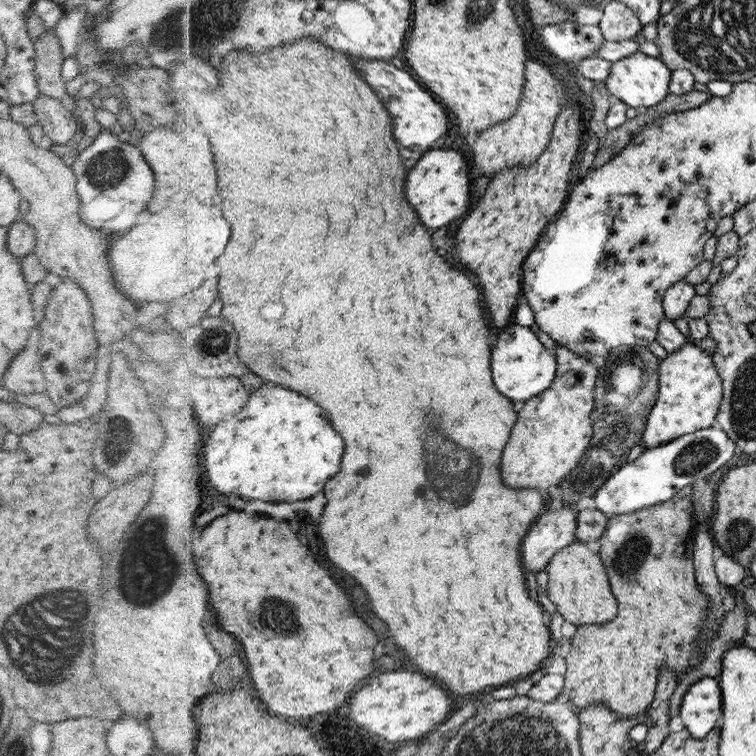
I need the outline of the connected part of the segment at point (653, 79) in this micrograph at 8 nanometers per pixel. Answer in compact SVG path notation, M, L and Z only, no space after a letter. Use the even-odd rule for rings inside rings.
M635 52L611 64L611 71L605 85L611 94L617 96L628 106L637 110L660 105L669 96L671 70L662 59L651 57L643 52Z

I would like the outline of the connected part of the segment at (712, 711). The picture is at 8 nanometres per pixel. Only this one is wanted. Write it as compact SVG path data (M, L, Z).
M702 677L693 682L683 694L679 708L679 718L684 729L696 738L708 736L718 720L718 714L723 712L723 691L717 678Z

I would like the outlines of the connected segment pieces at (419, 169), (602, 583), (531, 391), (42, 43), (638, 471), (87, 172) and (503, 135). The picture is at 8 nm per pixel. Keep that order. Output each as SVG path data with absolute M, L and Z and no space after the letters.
M429 150L410 172L410 202L418 206L418 214L428 228L436 230L440 226L450 224L452 220L460 218L468 212L470 204L470 178L468 178L468 164L460 152L454 150Z
M575 539L564 549L559 550L549 562L546 572L548 572L549 599L557 606L557 612L577 627L613 621L620 612L617 597L612 594L601 555L590 550L586 542Z
M511 324L496 335L493 350L494 383L510 401L524 402L545 393L557 376L557 358L554 358L534 336L529 326Z
M45 29L46 34L35 42L35 75L39 92L55 99L61 99L66 93L65 81L61 75L61 66L65 60L55 31Z
M716 425L685 434L666 445L644 448L638 458L622 465L596 491L593 495L596 508L610 519L669 501L686 486L691 486L693 480L706 478L722 468L733 457L734 448L734 440L727 431Z
M102 130L75 159L71 167L77 180L75 190L80 199L82 222L104 233L130 228L154 192L154 176L142 152L126 138Z
M532 60L526 65L526 74L528 79L526 92L521 104L518 105L517 112L508 121L499 122L474 137L476 142L472 148L472 160L480 176L492 178L505 168L528 166L536 162L553 138L558 114L562 110L562 104L556 94L556 80L552 78L548 68Z

